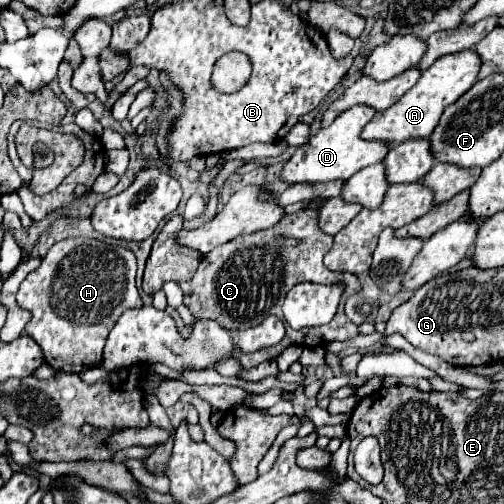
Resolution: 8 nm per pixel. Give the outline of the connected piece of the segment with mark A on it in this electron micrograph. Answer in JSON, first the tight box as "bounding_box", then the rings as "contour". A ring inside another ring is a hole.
{"bounding_box":[361,49,481,143],"contour":[[[467,49],[467,51],[461,51],[461,53],[453,53],[453,55],[445,55],[445,57],[437,59],[429,69],[425,69],[421,73],[419,81],[395,105],[391,105],[389,109],[377,113],[365,125],[361,137],[363,139],[379,139],[379,141],[385,141],[385,143],[401,143],[405,139],[417,139],[417,137],[425,137],[427,139],[427,137],[431,137],[433,129],[437,127],[437,121],[439,121],[441,113],[445,111],[445,107],[453,105],[463,93],[467,93],[467,89],[471,89],[479,81],[479,77],[477,77],[479,69],[481,69],[481,57],[477,57],[477,53],[473,53],[473,49]]]}

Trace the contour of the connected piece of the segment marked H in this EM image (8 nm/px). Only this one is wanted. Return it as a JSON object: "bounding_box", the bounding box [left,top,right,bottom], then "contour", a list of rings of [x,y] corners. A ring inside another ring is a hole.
{"bounding_box":[17,239,143,375],"contour":[[[63,239],[49,249],[39,269],[29,273],[17,291],[17,303],[33,313],[31,321],[25,327],[25,333],[39,343],[47,365],[51,365],[55,371],[79,375],[85,369],[97,367],[101,363],[107,335],[121,317],[121,313],[129,309],[141,309],[143,305],[135,287],[135,269],[137,257],[131,249],[121,245],[109,245],[99,239]]]}

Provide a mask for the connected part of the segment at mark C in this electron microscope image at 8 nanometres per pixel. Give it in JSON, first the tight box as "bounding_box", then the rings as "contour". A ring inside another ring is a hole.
{"bounding_box":[179,199,361,329],"contour":[[[327,199],[311,209],[291,213],[269,229],[235,237],[233,241],[219,245],[207,253],[201,259],[195,277],[189,283],[179,283],[185,293],[185,305],[193,311],[193,315],[197,319],[213,319],[227,329],[245,329],[257,325],[265,315],[279,315],[279,295],[285,295],[293,285],[301,281],[345,281],[347,289],[343,297],[347,299],[351,295],[357,295],[361,291],[361,281],[357,275],[329,271],[323,265],[323,257],[333,245],[333,237],[321,233],[321,227],[317,227],[317,211],[321,205],[325,205],[325,201]],[[277,235],[297,237],[301,243],[297,247],[281,249],[275,245]]]}

